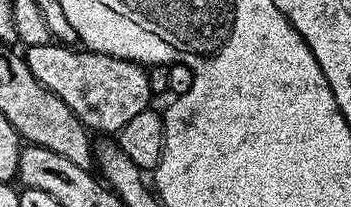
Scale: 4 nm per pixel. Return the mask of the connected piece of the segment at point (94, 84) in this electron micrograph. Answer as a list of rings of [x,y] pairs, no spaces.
[[[51,41],[44,45],[27,47],[24,58],[32,77],[40,81],[91,132],[110,131],[116,133],[136,113],[147,110],[151,106],[152,96],[148,89],[147,68],[141,63],[133,63],[131,59],[112,57],[104,53],[77,49],[70,45],[63,45]]]

